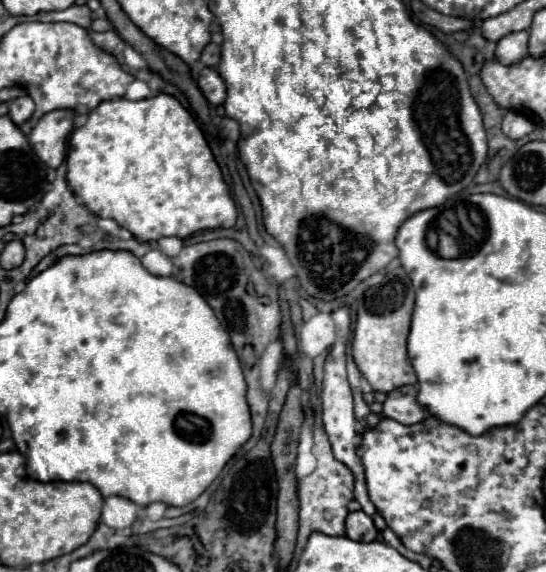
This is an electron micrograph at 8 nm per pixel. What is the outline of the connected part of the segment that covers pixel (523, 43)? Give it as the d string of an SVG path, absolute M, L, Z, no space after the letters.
M522 30L522 32L508 34L498 42L496 48L498 48L496 50L498 62L502 62L506 66L518 64L518 62L522 62L522 58L528 56L528 32Z

